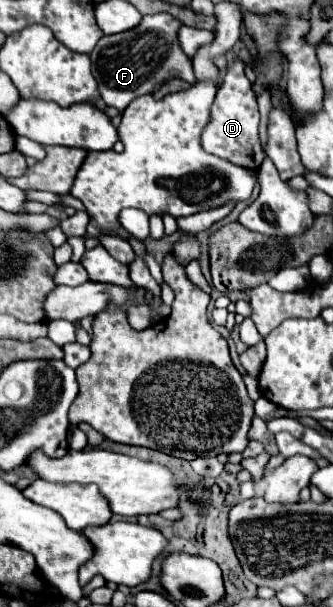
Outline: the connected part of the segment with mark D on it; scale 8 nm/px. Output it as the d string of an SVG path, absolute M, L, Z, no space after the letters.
M235 61L219 85L215 105L213 105L213 115L211 123L203 131L201 143L207 153L213 153L217 157L223 157L231 163L243 165L247 169L259 169L263 161L263 151L261 151L261 141L259 141L259 111L257 111L257 97L251 89L249 79L243 73L245 65L241 61Z

